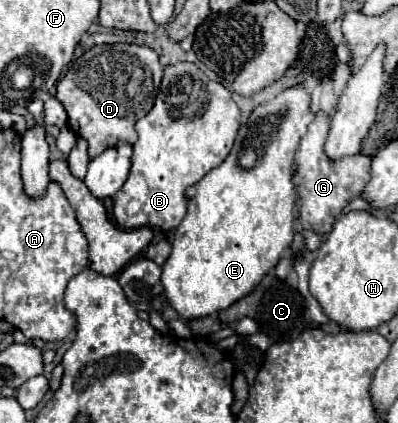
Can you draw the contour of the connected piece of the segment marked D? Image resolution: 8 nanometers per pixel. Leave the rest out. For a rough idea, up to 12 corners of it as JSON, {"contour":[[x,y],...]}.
{"contour":[[97,45],[57,83],[89,159],[137,141],[163,65]]}

